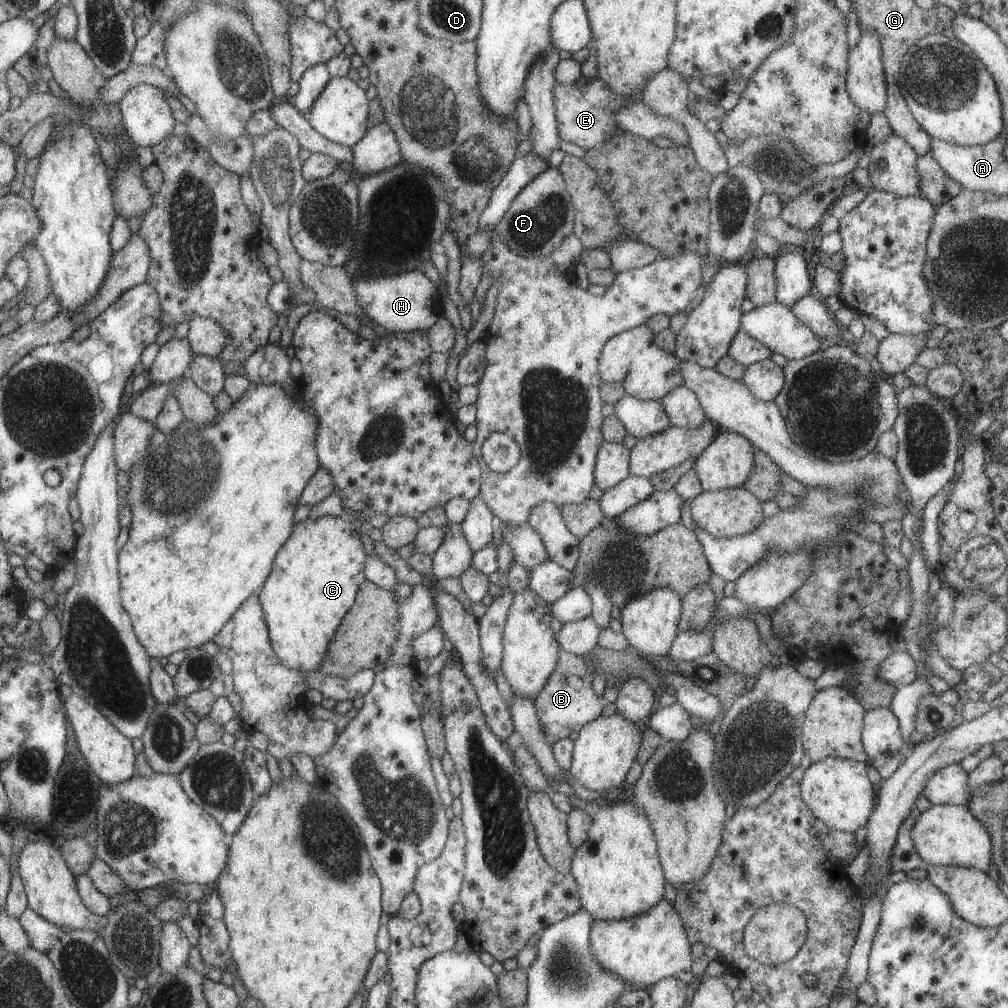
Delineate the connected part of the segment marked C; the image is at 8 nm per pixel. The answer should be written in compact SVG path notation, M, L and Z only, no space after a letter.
M325 515L314 519L308 516L292 526L289 538L276 552L271 572L257 595L268 628L270 645L283 666L307 673L317 670L322 662L329 641L364 581L366 555L359 536L360 532L355 531L351 520L345 516Z

